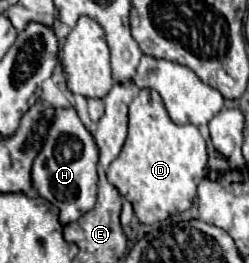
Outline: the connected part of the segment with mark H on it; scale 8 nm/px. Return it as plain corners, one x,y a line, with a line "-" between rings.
58,108
42,150
38,152
32,164
32,184
40,198
48,200
60,210
62,226
76,222
86,210
94,208
96,192
98,192
98,146
94,136
86,130
84,122
76,114
74,108

